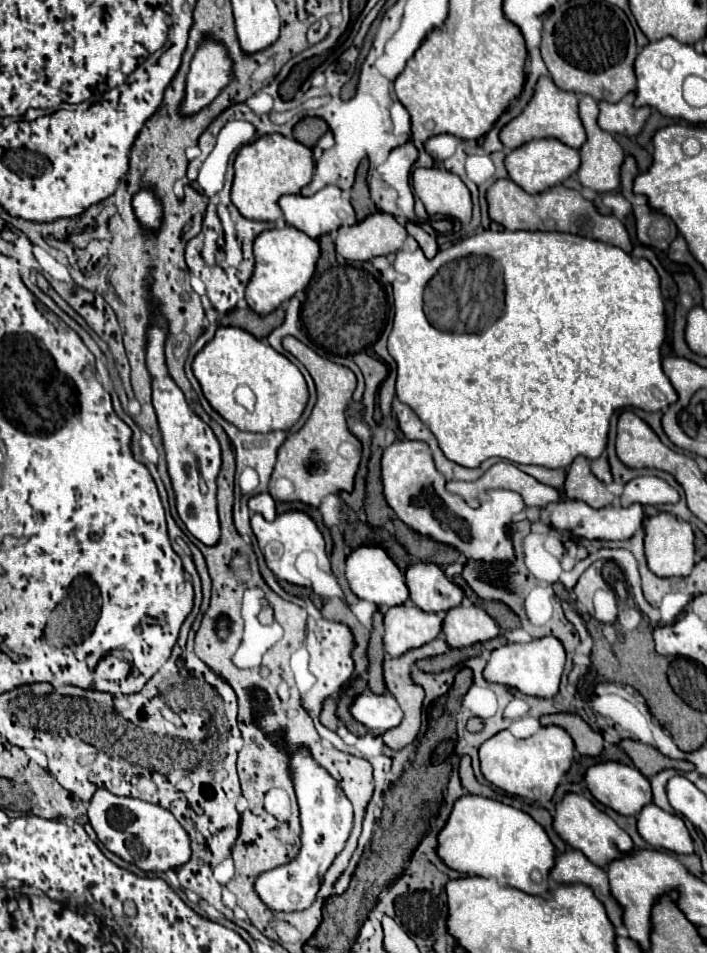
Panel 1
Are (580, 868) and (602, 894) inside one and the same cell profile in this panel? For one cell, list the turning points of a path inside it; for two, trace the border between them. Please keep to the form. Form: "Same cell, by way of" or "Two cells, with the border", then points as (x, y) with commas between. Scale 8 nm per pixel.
Same cell, by way of (597, 877)

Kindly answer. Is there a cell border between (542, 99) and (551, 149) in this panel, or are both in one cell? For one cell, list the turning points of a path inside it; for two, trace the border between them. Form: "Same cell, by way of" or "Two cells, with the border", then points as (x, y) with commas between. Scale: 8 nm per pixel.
Two cells, with the border (506, 154), (524, 145), (527, 141), (540, 138), (558, 139), (561, 143), (579, 150)

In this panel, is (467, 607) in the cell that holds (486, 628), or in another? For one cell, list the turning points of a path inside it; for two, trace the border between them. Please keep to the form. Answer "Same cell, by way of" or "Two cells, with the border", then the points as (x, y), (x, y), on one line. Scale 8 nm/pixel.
Same cell, by way of (474, 620)

